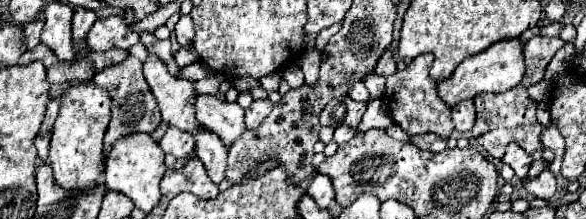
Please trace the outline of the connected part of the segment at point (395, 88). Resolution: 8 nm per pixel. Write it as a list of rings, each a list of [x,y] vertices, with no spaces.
[[[430,53],[418,55],[404,71],[396,71],[394,75],[386,77],[386,91],[384,99],[392,111],[394,121],[408,133],[408,135],[418,135],[418,133],[434,133],[442,139],[448,139],[454,131],[452,119],[450,119],[450,109],[444,105],[444,101],[438,97],[436,91],[436,81],[428,75],[432,67],[434,57]]]

